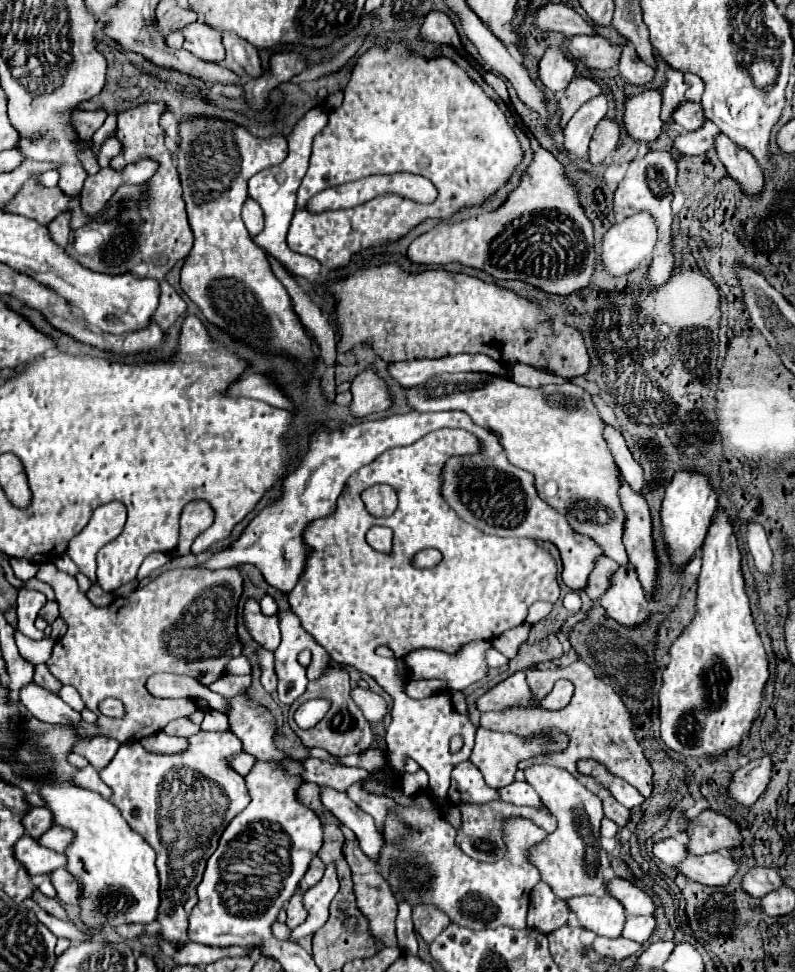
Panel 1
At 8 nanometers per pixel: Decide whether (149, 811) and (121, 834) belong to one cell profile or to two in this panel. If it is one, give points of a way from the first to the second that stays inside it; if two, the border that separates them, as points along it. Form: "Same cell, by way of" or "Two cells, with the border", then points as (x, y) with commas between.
Two cells, with the border (110, 800), (118, 807), (123, 820), (126, 820), (130, 829), (139, 833), (148, 842), (148, 845), (155, 849), (157, 855), (155, 864), (159, 874)

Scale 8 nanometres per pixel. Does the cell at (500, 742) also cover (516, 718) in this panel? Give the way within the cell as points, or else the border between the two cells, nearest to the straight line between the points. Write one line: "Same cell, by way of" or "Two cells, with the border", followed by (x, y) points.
Two cells, with the border (480, 728), (495, 732), (515, 733), (524, 737), (533, 736), (533, 734), (549, 728), (558, 728), (568, 735)

